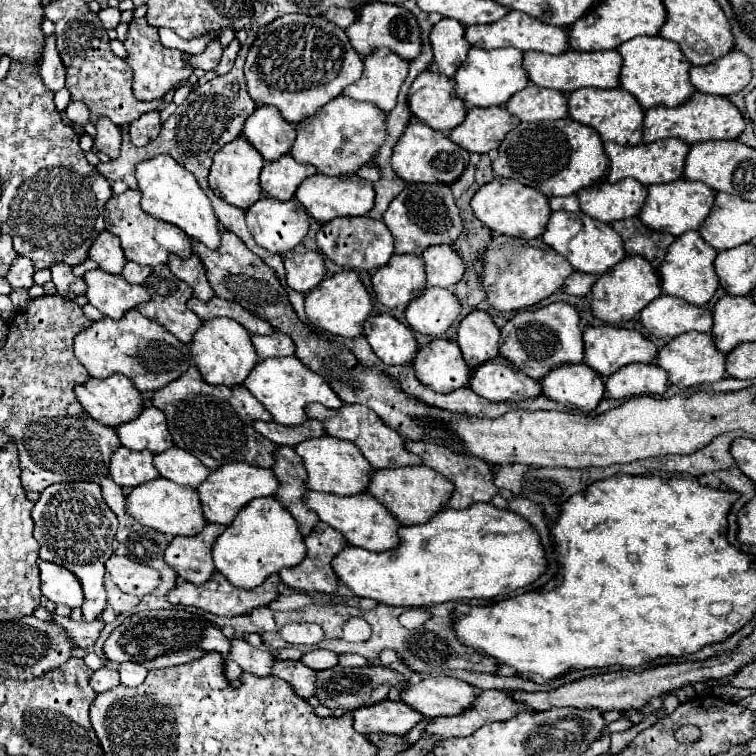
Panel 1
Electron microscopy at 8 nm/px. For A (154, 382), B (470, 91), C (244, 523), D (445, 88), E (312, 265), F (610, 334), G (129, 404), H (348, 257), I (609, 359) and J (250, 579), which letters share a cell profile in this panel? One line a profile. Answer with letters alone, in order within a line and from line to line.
A
B
C J
D
E
F I
G
H

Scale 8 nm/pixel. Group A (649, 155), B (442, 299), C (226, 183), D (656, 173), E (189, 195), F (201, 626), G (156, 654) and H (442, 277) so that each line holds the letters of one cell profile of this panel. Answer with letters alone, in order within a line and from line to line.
A D
B
C
E
F G
H

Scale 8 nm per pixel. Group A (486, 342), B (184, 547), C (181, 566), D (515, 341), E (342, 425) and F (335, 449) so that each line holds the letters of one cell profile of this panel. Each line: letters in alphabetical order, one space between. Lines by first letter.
A
B C
D
E
F

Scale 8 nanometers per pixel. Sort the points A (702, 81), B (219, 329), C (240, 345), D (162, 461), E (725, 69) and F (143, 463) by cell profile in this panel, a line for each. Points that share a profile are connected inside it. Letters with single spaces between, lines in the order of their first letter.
A E
B C
D
F

